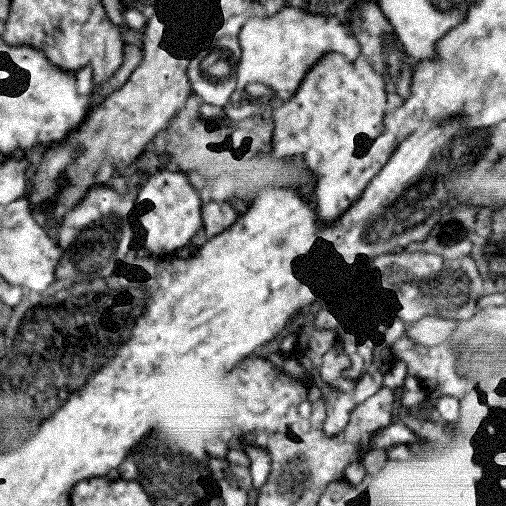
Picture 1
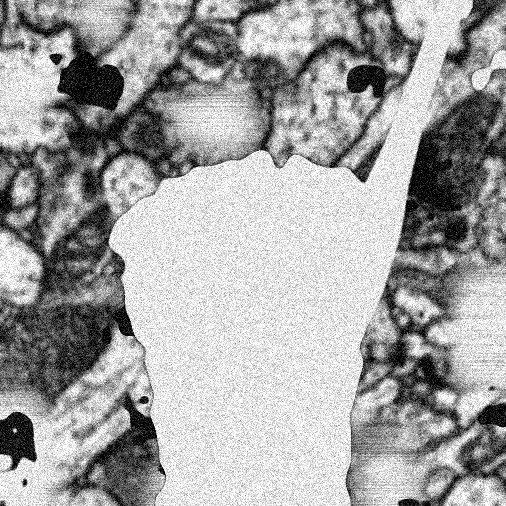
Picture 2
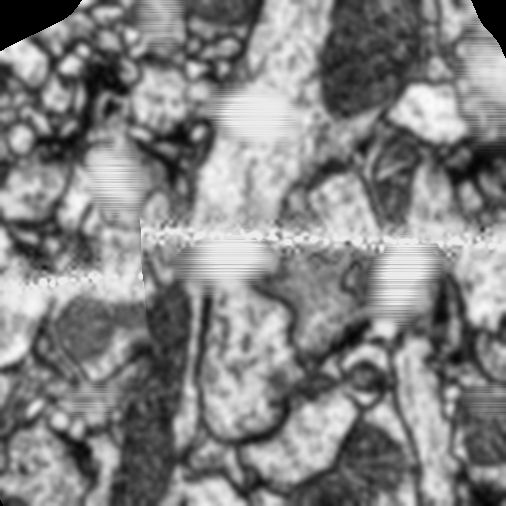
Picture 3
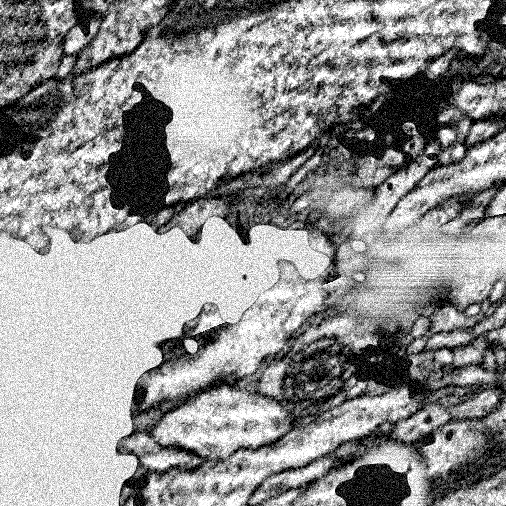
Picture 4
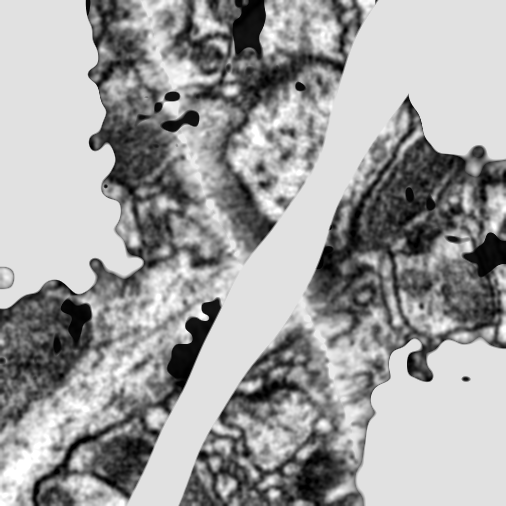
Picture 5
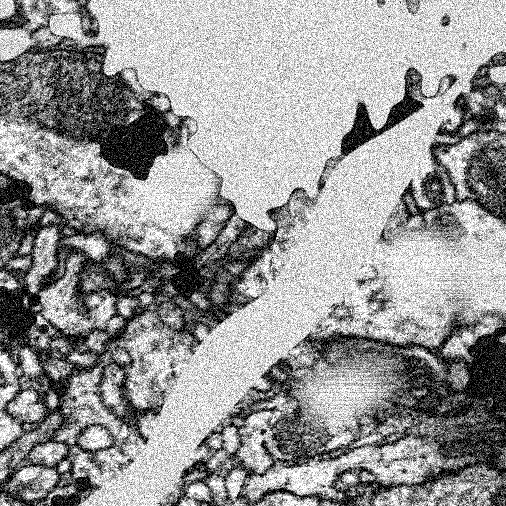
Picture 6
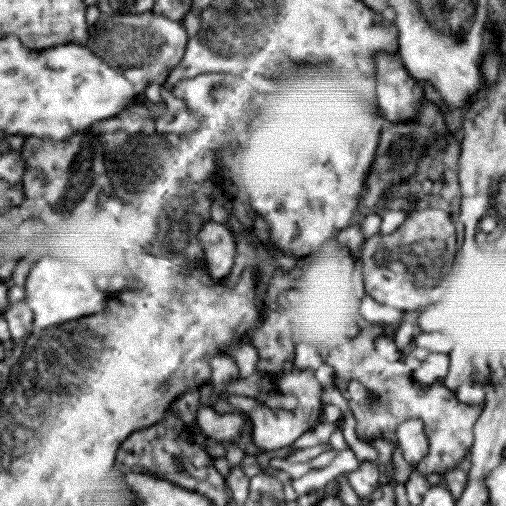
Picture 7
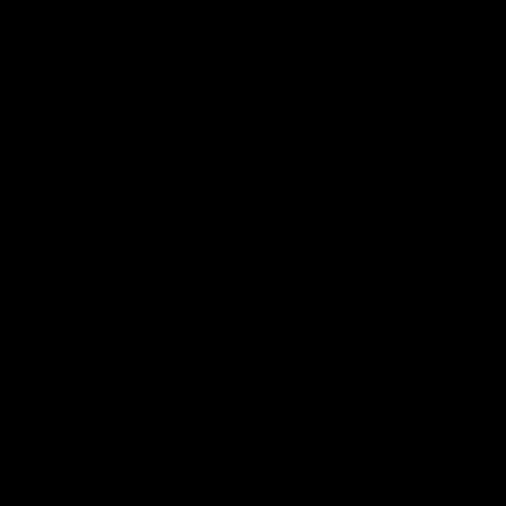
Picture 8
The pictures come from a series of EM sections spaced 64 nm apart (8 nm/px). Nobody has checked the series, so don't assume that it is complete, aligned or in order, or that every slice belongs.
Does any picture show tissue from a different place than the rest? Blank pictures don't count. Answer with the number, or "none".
4

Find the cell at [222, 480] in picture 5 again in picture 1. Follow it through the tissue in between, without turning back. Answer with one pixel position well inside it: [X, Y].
[216, 448]

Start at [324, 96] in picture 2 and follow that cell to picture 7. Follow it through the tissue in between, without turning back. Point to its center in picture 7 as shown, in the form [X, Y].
[305, 173]

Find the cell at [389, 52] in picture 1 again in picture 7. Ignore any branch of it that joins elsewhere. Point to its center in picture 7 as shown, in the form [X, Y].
[400, 97]

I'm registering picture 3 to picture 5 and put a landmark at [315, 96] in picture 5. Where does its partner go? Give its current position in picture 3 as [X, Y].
[243, 397]

